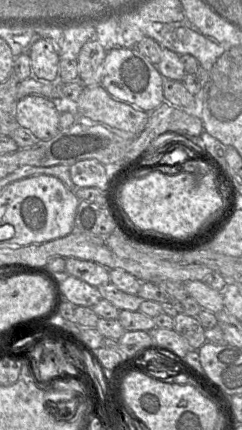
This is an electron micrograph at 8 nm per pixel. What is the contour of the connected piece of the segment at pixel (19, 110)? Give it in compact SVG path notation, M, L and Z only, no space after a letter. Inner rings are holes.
M35 94L20 99L16 107L17 123L39 141L46 141L58 133L59 114L51 99Z

